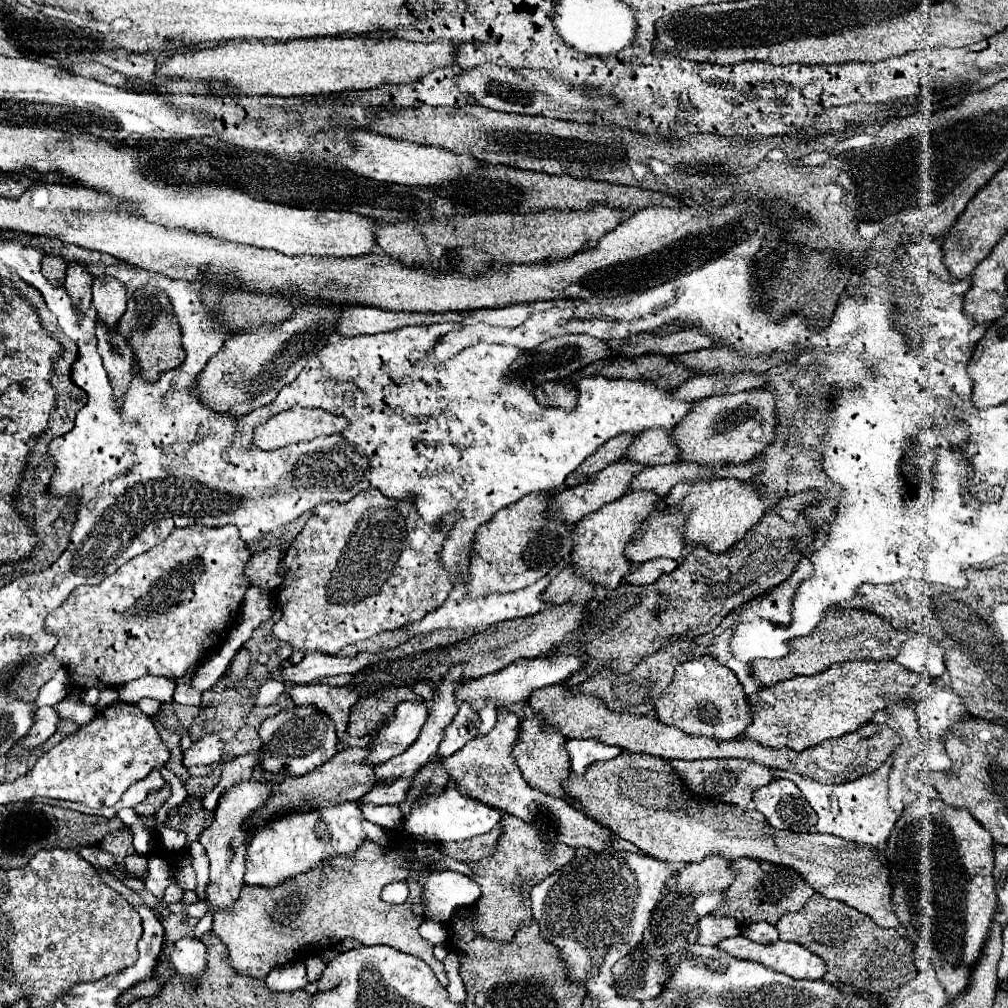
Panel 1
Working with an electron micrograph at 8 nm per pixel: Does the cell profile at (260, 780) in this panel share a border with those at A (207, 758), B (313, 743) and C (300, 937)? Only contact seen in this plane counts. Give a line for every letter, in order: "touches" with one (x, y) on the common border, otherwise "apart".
A: apart
B: touches (271, 772)
C: touches (233, 903)

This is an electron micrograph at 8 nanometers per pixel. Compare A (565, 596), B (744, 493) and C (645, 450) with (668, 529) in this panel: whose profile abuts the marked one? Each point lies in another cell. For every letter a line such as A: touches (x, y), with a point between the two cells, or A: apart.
A: apart
B: touches (684, 524)
C: apart

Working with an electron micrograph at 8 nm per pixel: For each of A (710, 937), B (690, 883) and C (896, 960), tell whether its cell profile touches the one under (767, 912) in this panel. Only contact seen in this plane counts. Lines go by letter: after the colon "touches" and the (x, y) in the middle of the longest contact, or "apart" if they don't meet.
A: touches (728, 916)
B: touches (733, 876)
C: touches (795, 910)

